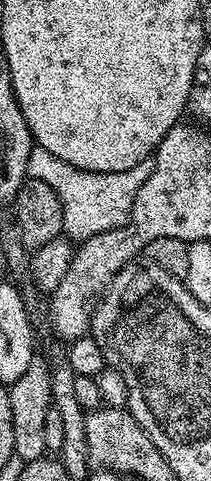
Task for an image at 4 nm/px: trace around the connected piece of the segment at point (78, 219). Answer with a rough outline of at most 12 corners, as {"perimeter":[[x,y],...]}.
{"perimeter":[[34,145],[28,177],[63,206],[63,234],[84,242],[121,228],[155,170],[83,171]]}

